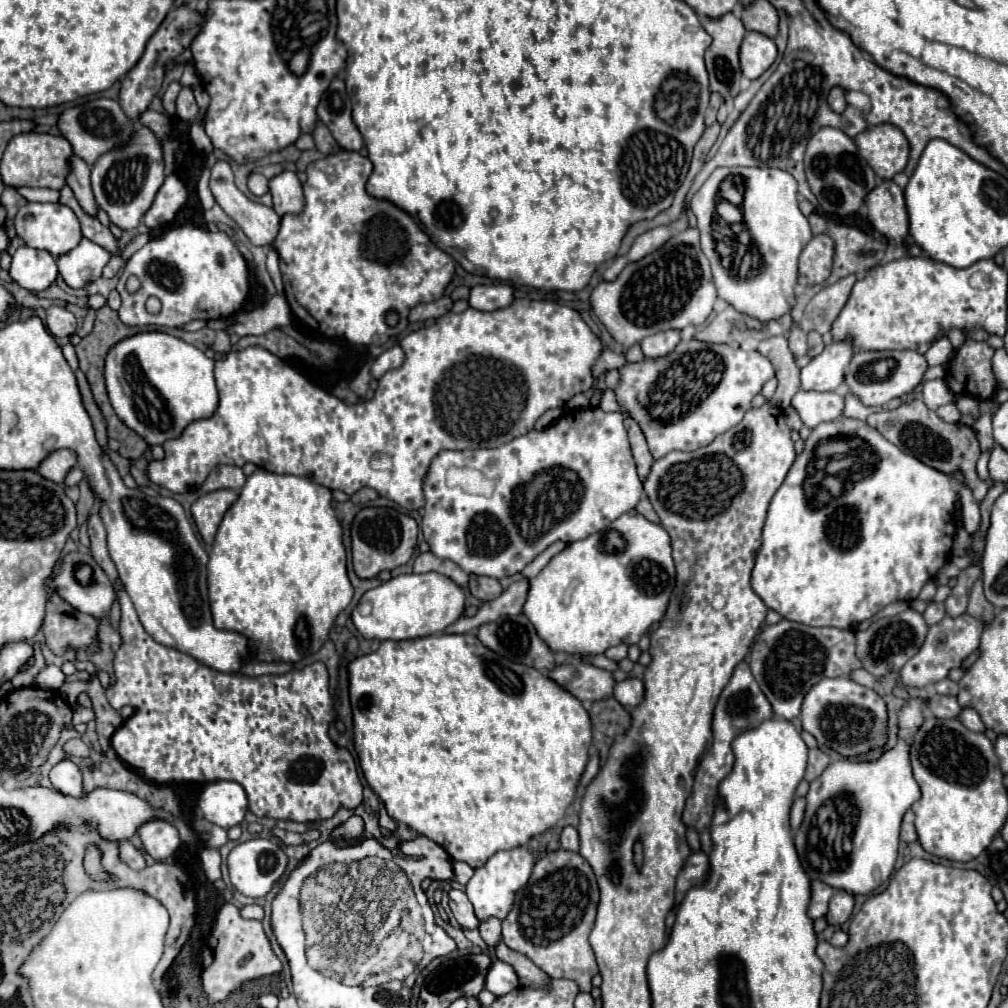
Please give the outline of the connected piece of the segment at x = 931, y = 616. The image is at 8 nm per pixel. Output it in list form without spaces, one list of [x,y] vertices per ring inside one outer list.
[[[930,602],[928,606],[926,606],[926,610],[924,610],[924,620],[926,620],[926,624],[928,626],[934,626],[934,624],[938,624],[944,616],[946,616],[946,610],[944,610],[944,604],[942,602]]]

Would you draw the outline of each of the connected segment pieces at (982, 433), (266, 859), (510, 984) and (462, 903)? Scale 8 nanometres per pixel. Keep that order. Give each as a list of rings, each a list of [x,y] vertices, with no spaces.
[[[986,400],[986,402],[980,402],[980,410],[982,410],[982,416],[980,420],[974,422],[972,430],[976,432],[976,438],[980,442],[980,450],[982,452],[988,452],[994,448],[994,436],[992,436],[992,406],[994,406],[994,400]]]
[[[252,838],[252,840],[246,840],[246,842],[238,844],[236,848],[232,848],[226,864],[228,864],[228,876],[230,876],[232,886],[244,896],[260,898],[260,896],[266,896],[270,892],[270,888],[274,886],[274,882],[284,874],[286,856],[272,840]]]
[[[494,960],[486,972],[486,990],[490,990],[496,996],[504,996],[518,988],[518,976],[510,964],[504,964],[500,960]]]
[[[450,890],[450,910],[454,914],[454,918],[458,920],[458,924],[466,930],[476,930],[480,926],[480,920],[474,914],[474,908],[466,896],[466,892],[462,890]]]

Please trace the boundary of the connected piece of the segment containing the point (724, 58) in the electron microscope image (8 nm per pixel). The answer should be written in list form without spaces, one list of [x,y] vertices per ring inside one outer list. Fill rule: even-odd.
[[[734,12],[722,16],[722,20],[710,20],[710,18],[700,18],[700,20],[702,20],[704,30],[712,36],[712,44],[706,50],[706,68],[710,74],[710,92],[718,92],[724,100],[736,98],[740,94],[740,78],[742,78],[740,46],[742,46],[742,40],[746,36],[746,28],[744,28],[740,16]]]

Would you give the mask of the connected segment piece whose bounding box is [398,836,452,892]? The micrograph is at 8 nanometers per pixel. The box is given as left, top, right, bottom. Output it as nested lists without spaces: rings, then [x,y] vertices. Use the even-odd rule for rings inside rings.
[[[418,836],[414,840],[404,840],[398,844],[398,848],[412,850],[412,852],[408,852],[406,858],[402,858],[402,868],[404,868],[404,864],[408,864],[406,872],[412,880],[412,887],[416,892],[422,892],[420,884],[424,878],[448,874],[446,868],[448,868],[448,864],[452,864],[452,860],[450,860],[448,852],[442,846],[438,846],[436,842],[432,842],[430,838]],[[414,864],[418,864],[418,866],[414,866]]]

